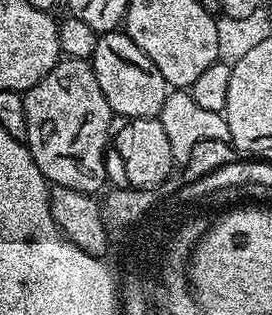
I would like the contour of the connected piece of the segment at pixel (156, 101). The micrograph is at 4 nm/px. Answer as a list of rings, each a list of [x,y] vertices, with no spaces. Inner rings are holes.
[[[125,31],[101,33],[96,42],[94,55],[89,59],[100,82],[100,91],[108,98],[108,106],[115,117],[139,120],[149,116],[161,117],[162,107],[168,95],[166,80],[156,70],[152,58],[126,36]]]

